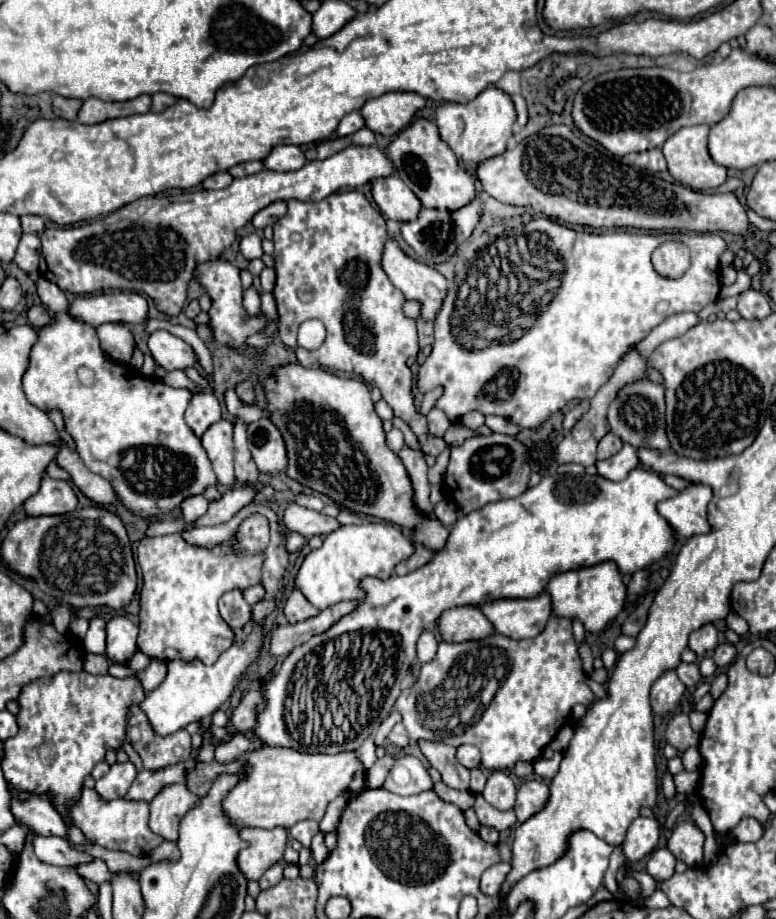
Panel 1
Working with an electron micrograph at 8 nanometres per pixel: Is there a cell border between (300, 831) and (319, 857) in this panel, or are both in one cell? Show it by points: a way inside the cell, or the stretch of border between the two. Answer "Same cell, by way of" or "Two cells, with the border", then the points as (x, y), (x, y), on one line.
Two cells, with the border (311, 848), (312, 839), (314, 838), (314, 836), (318, 835), (317, 833), (319, 833), (319, 831), (322, 829)

